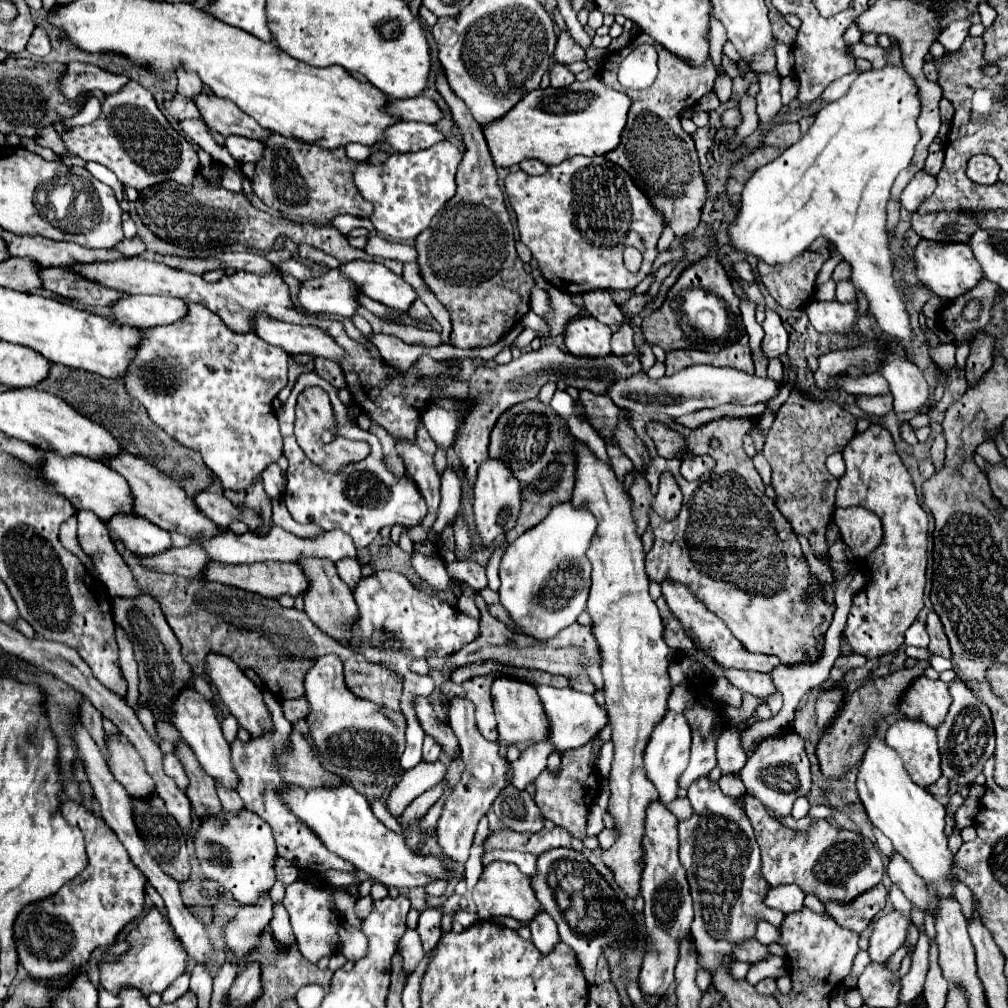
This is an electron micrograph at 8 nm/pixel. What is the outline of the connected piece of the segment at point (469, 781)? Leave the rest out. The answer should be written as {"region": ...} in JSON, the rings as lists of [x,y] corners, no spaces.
{"region":[[[455,698],[449,710],[451,710],[449,726],[453,728],[459,740],[465,770],[463,770],[461,780],[453,786],[451,796],[443,804],[443,810],[437,822],[437,836],[439,836],[439,846],[445,852],[445,856],[457,864],[465,864],[469,858],[469,848],[473,844],[473,834],[475,834],[475,828],[481,816],[489,810],[489,806],[499,796],[499,792],[507,784],[511,784],[511,768],[509,768],[509,762],[499,756],[497,742],[489,742],[479,734],[475,726],[475,706],[471,706],[471,702],[463,698]]]}

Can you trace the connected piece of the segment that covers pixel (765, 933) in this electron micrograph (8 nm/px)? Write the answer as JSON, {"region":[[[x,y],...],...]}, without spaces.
{"region":[[[759,920],[757,932],[755,932],[755,940],[759,940],[761,944],[767,944],[767,946],[769,946],[769,944],[777,942],[779,936],[781,936],[781,930],[779,930],[779,928],[771,926],[771,924],[765,922],[765,920]]]}

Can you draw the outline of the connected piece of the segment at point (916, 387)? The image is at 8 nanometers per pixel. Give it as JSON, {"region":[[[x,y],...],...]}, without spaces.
{"region":[[[883,352],[879,372],[889,382],[889,388],[895,398],[893,408],[897,414],[907,412],[907,410],[919,410],[927,404],[929,384],[913,362],[893,352]]]}

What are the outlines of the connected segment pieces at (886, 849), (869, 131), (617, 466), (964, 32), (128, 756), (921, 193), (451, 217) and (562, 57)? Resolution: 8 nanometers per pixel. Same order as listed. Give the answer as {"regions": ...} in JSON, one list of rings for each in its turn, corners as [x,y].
{"regions":[[[[873,828],[873,834],[875,834],[875,838],[877,838],[877,846],[879,846],[879,850],[883,852],[883,856],[885,856],[885,858],[891,858],[891,856],[895,854],[891,840],[887,840],[887,836],[881,836],[881,832],[879,832],[877,828]]],[[[903,64],[859,74],[845,96],[817,112],[813,126],[797,144],[751,176],[741,196],[741,210],[729,228],[729,238],[737,250],[761,258],[767,264],[791,262],[819,236],[835,242],[835,248],[853,268],[851,282],[867,296],[869,310],[877,318],[881,330],[889,332],[895,342],[903,346],[907,346],[911,338],[911,326],[903,296],[893,280],[893,262],[885,232],[885,208],[895,176],[909,166],[915,144],[921,138],[917,128],[919,114],[919,90]]],[[[607,446],[607,452],[609,452],[609,458],[611,458],[611,464],[613,464],[613,470],[615,470],[615,476],[619,482],[625,480],[625,476],[629,472],[633,472],[633,462],[623,454],[623,450],[619,446]]],[[[967,18],[955,20],[939,34],[939,42],[945,46],[947,52],[955,52],[961,48],[963,40],[969,36],[969,28],[971,28],[971,20],[967,20]]],[[[109,736],[107,746],[109,746],[109,770],[115,776],[115,780],[125,786],[129,796],[147,796],[147,792],[155,792],[155,782],[145,772],[145,764],[139,752],[135,752],[135,746],[125,736]]],[[[917,172],[911,182],[907,184],[907,188],[901,194],[901,206],[907,208],[909,212],[917,212],[917,208],[921,206],[923,200],[927,200],[935,190],[935,178],[927,172]]],[[[443,76],[437,78],[437,90],[445,98],[445,102],[451,108],[453,120],[459,126],[465,142],[465,156],[459,164],[457,170],[457,192],[447,204],[435,214],[435,220],[431,220],[429,228],[421,232],[415,238],[415,250],[417,250],[417,262],[423,274],[423,282],[431,288],[433,294],[437,294],[437,300],[447,308],[451,322],[453,322],[453,332],[451,332],[451,342],[457,348],[477,348],[477,346],[491,346],[501,340],[515,324],[521,322],[521,318],[529,312],[529,296],[531,288],[535,284],[533,276],[525,272],[523,262],[519,260],[515,252],[515,238],[513,238],[513,224],[509,220],[509,212],[505,208],[503,192],[497,186],[497,172],[489,154],[489,148],[485,144],[485,136],[471,118],[467,106],[463,100],[453,96],[453,90],[449,88],[447,80]]],[[[561,32],[557,36],[557,46],[553,56],[561,64],[571,64],[575,60],[585,60],[585,50],[571,38],[569,32]]]]}

